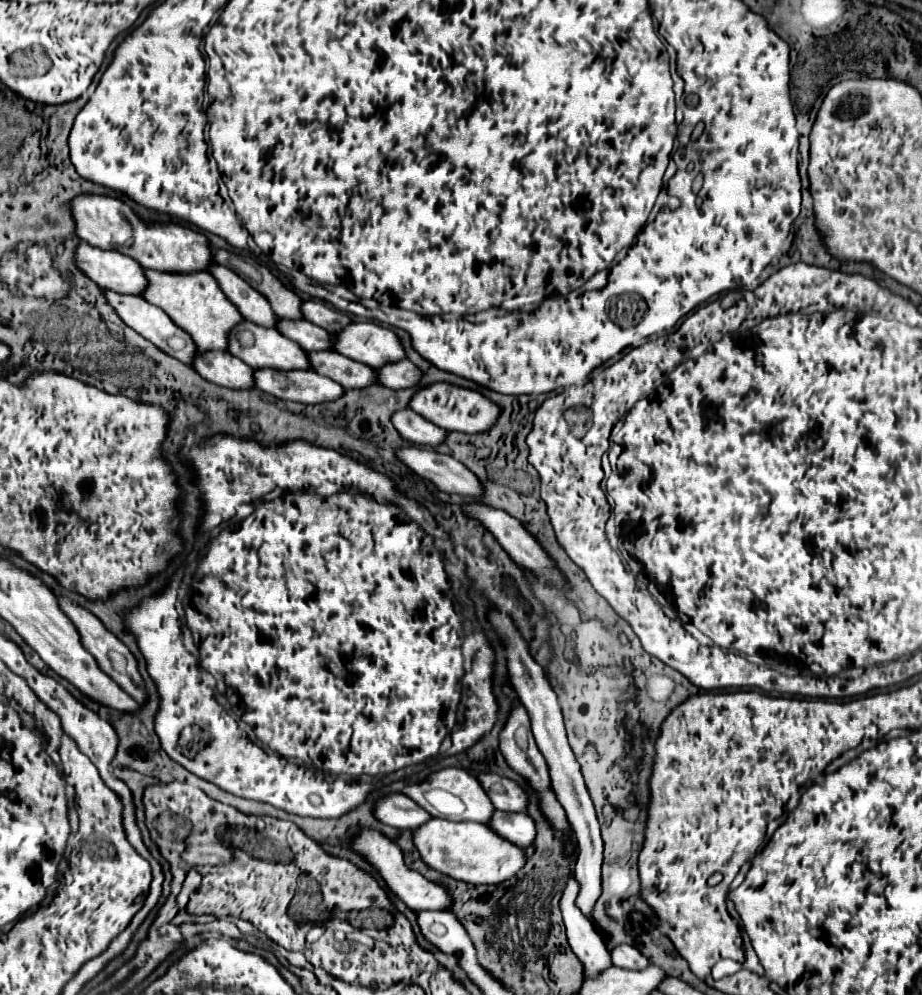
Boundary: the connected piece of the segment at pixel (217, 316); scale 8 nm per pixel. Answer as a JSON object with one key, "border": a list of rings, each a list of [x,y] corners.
{"border":[[[145,269],[145,275],[149,279],[149,287],[143,293],[143,299],[149,303],[161,307],[175,325],[179,325],[183,331],[187,331],[199,351],[209,349],[229,349],[229,333],[245,321],[239,313],[239,309],[225,297],[221,291],[217,279],[209,273],[157,273]]]}

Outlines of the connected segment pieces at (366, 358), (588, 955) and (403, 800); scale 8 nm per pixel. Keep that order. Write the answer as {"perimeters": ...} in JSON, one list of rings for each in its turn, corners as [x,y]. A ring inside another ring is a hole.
{"perimeters":[[[[371,321],[347,325],[347,329],[337,335],[337,353],[373,369],[407,359],[401,339],[389,327]]],[[[575,877],[567,881],[567,887],[561,897],[561,913],[567,927],[567,939],[573,953],[579,957],[585,969],[585,977],[593,977],[593,973],[601,973],[601,969],[609,969],[609,949],[601,935],[593,929],[593,925],[585,919],[585,915],[577,909],[575,897],[579,893],[579,883]]],[[[389,795],[377,801],[375,815],[385,825],[397,829],[417,829],[425,825],[425,821],[433,819],[433,815],[425,813],[425,809],[419,809],[419,805],[405,795]]]]}

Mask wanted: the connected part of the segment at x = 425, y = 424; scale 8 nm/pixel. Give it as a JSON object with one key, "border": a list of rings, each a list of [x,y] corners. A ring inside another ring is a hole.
{"border":[[[403,409],[393,415],[393,425],[399,431],[399,435],[409,441],[411,445],[421,447],[439,447],[445,443],[447,431],[433,425],[431,421],[425,421],[419,413],[413,413],[413,409]]]}

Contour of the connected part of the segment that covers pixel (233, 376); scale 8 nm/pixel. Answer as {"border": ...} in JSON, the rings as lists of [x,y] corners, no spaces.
{"border":[[[209,351],[209,353],[197,353],[193,361],[193,369],[207,381],[227,387],[227,389],[253,389],[253,369],[245,365],[241,359],[221,353],[221,351]]]}

